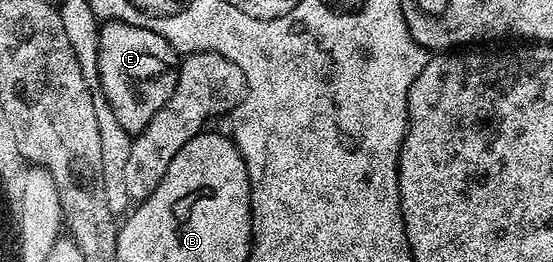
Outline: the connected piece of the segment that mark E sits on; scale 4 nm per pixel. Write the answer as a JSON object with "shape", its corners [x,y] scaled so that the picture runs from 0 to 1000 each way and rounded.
{"shape":[[[190,76],[181,88],[177,137],[177,282],[183,313],[181,355],[199,408],[228,515],[244,519],[273,473],[273,443],[288,427],[302,397],[306,370],[316,351],[324,195],[300,134],[282,122],[269,99],[246,99],[241,84],[212,84],[219,76]]]}

